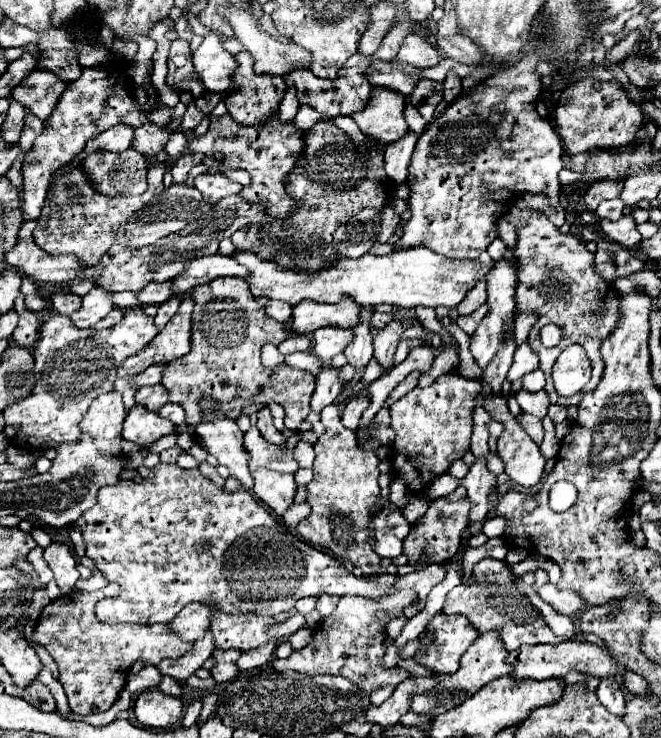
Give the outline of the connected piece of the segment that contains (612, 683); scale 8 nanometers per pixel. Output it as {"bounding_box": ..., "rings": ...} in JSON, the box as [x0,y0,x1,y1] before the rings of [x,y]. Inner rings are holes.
{"bounding_box":[596,676,626,718],"rings":[[[620,676],[600,680],[596,696],[606,706],[606,710],[610,710],[612,714],[622,718],[622,714],[626,712],[626,698],[624,698],[624,694],[620,690]]]}

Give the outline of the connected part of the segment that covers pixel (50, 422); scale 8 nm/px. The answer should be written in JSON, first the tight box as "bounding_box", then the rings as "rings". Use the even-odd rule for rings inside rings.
{"bounding_box":[4,306,160,452],"rings":[[[140,306],[124,310],[120,324],[108,330],[78,330],[72,326],[70,318],[54,314],[40,328],[40,338],[32,348],[36,360],[36,386],[32,394],[8,406],[4,410],[6,436],[8,442],[30,452],[42,452],[44,448],[54,448],[58,444],[74,444],[80,436],[80,420],[84,418],[88,406],[94,398],[112,390],[116,380],[116,368],[128,356],[140,352],[160,330]]]}

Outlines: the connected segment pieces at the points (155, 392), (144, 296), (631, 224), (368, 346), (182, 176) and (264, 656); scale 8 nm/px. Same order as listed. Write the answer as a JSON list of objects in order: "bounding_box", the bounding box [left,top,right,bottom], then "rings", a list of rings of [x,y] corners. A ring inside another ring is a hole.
[{"bounding_box":[134,384,168,412],"rings":[[[156,384],[156,386],[140,388],[134,398],[136,398],[136,404],[146,406],[150,412],[158,412],[168,402],[168,392],[164,390],[162,384]]]},{"bounding_box":[136,282,174,306],"rings":[[[172,282],[146,284],[146,286],[142,288],[142,292],[136,292],[138,302],[140,302],[142,306],[146,306],[146,304],[162,304],[162,302],[166,302],[166,300],[170,300],[170,298],[174,296],[170,286],[172,286]]]},{"bounding_box":[600,216,642,250],"rings":[[[622,216],[622,218],[616,220],[616,222],[600,220],[600,228],[602,228],[602,232],[604,232],[612,242],[620,244],[620,246],[626,248],[626,250],[634,248],[634,246],[642,240],[640,232],[636,230],[636,222],[634,222],[632,216]]]},{"bounding_box":[344,308,374,380],"rings":[[[368,308],[368,312],[362,312],[362,322],[360,322],[358,326],[354,326],[354,340],[352,340],[352,344],[344,350],[344,354],[346,354],[346,358],[348,358],[348,364],[350,364],[352,368],[356,368],[356,380],[362,378],[364,368],[366,368],[366,364],[370,362],[372,352],[374,352],[374,348],[372,348],[372,334],[370,334],[370,330],[368,330],[370,316],[372,316],[370,308]]]},{"bounding_box":[172,154,204,184],"rings":[[[182,154],[174,164],[172,164],[172,178],[174,178],[174,184],[184,184],[186,178],[188,178],[188,172],[190,168],[194,168],[196,164],[200,164],[204,160],[204,154]]]},{"bounding_box":[238,640,276,670],"rings":[[[268,640],[264,646],[258,646],[254,650],[242,652],[240,658],[238,658],[238,668],[240,670],[252,670],[252,668],[258,668],[258,666],[266,664],[272,658],[274,648],[276,648],[276,642]]]}]

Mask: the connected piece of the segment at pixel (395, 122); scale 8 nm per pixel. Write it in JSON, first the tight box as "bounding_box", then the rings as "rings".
{"bounding_box":[352,88,408,144],"rings":[[[376,88],[374,94],[370,94],[370,102],[366,104],[366,108],[356,112],[352,118],[366,136],[376,138],[382,144],[390,144],[408,132],[402,114],[404,108],[404,94],[394,94],[394,90]]]}

